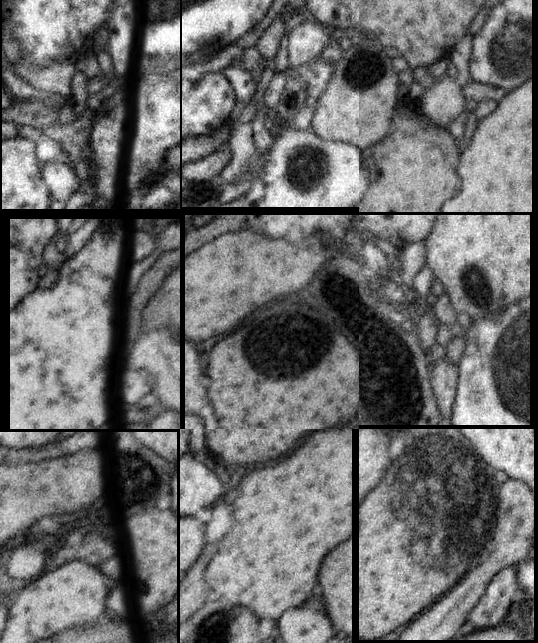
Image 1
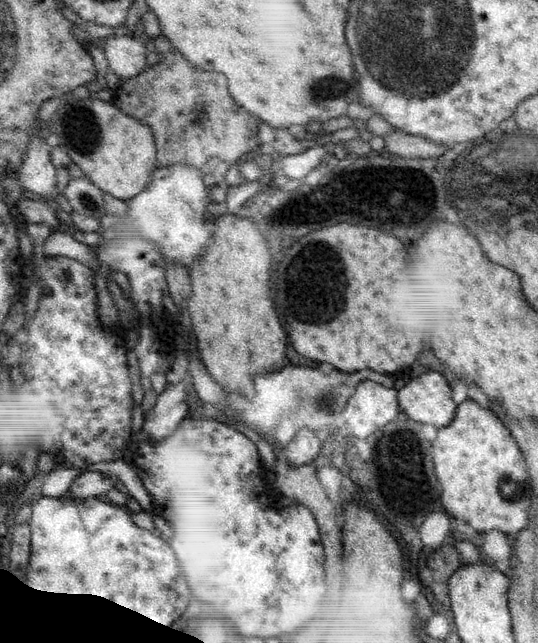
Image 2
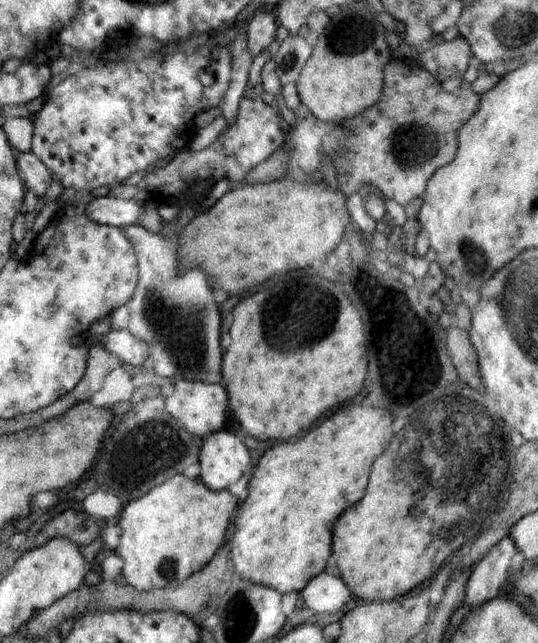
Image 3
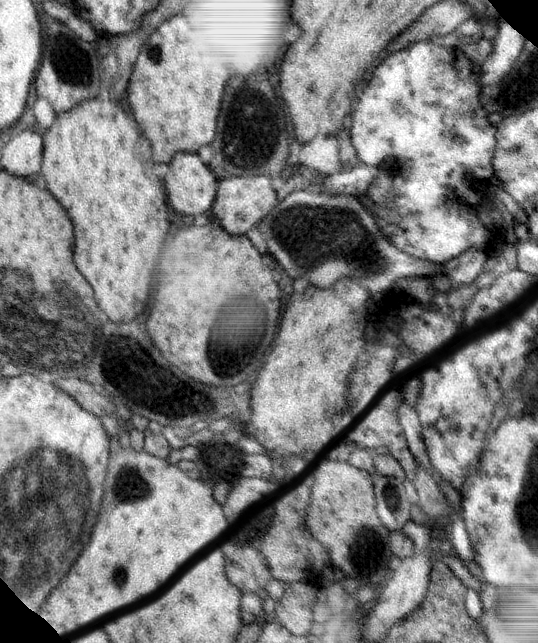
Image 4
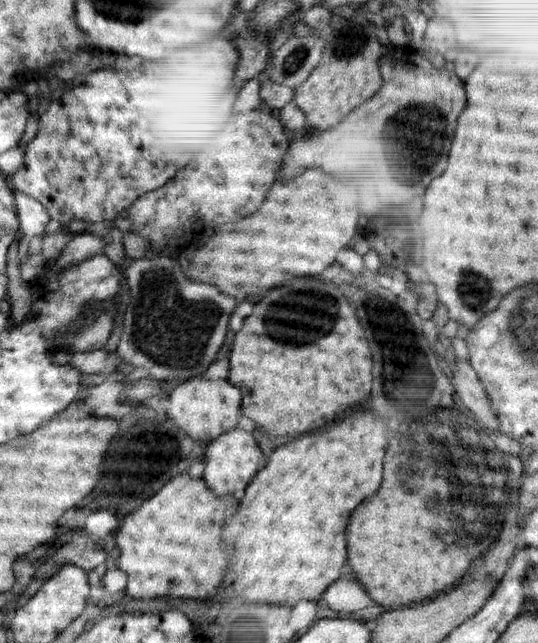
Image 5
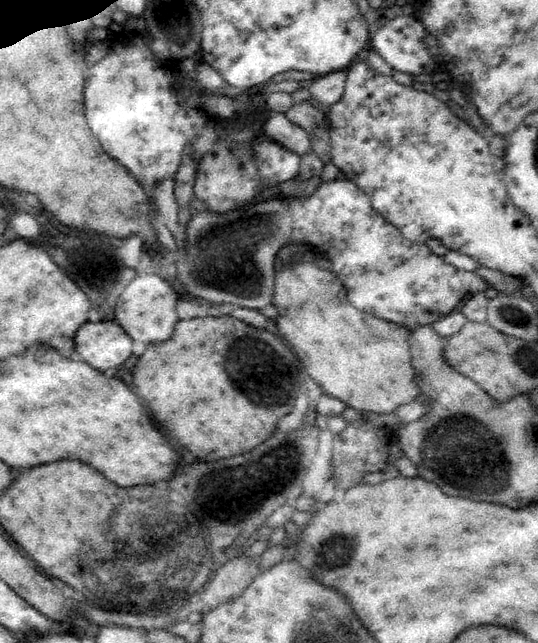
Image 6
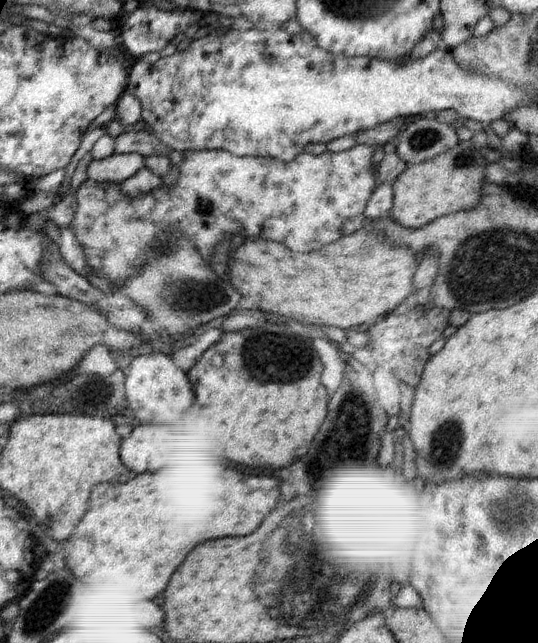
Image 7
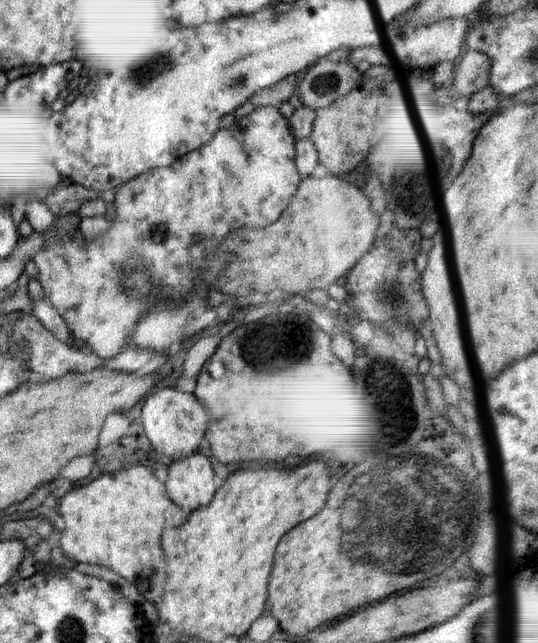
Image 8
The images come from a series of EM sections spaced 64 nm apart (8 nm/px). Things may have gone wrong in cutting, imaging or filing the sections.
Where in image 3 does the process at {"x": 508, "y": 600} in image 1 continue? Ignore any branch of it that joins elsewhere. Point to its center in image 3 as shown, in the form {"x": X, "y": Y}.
{"x": 491, "y": 573}

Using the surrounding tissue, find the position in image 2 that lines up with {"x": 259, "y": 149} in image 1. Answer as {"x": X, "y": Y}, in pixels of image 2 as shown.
{"x": 129, "y": 250}

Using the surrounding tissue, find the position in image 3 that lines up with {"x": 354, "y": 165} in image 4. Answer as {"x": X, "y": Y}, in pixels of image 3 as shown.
{"x": 100, "y": 355}

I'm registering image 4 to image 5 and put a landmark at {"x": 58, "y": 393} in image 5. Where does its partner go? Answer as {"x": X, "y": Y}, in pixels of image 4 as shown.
{"x": 367, "y": 137}

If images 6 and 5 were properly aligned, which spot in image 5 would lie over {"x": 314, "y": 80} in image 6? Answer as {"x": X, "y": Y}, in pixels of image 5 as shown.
{"x": 21, "y": 229}

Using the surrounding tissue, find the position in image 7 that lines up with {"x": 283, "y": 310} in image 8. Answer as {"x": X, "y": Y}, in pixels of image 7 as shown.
{"x": 291, "y": 329}

